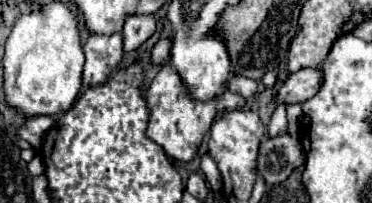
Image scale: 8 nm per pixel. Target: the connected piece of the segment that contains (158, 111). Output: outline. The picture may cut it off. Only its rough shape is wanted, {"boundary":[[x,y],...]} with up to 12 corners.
{"boundary":[[164,64],[146,92],[148,138],[178,162],[202,144],[218,112],[246,100],[228,88],[192,98]]}

